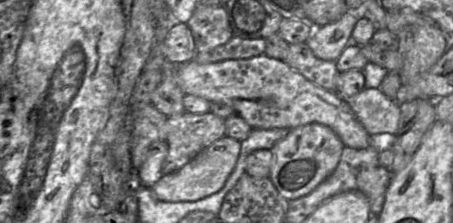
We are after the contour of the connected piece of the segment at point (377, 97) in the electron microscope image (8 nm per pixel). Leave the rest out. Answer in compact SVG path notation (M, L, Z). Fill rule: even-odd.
M379 87L364 88L345 100L371 136L383 133L397 135L401 104L389 99Z

